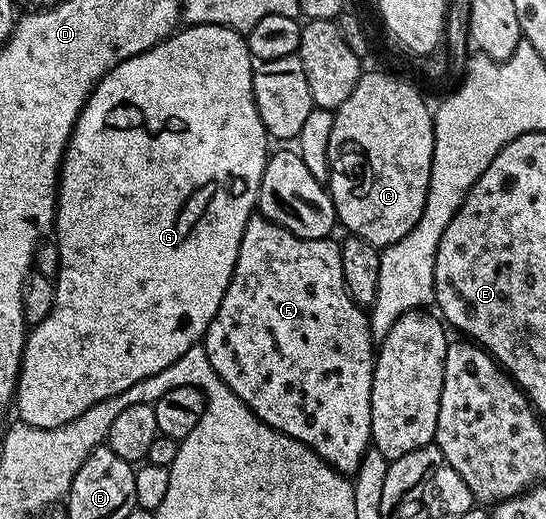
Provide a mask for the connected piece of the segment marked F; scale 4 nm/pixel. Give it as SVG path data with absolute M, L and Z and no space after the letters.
M252 216L244 228L244 236L240 240L240 252L236 256L234 271L230 277L228 288L224 292L224 300L220 300L220 308L206 329L204 345L208 352L208 360L212 360L212 368L244 400L244 404L264 424L282 434L292 436L292 440L300 440L308 448L312 448L333 470L347 476L354 473L362 466L362 457L366 449L371 449L370 441L370 397L372 396L372 380L374 379L374 359L376 357L376 343L370 333L370 319L367 311L352 300L344 280L344 268L340 264L341 245L333 237L320 240L308 240L288 232L282 226L269 222L267 218Z

